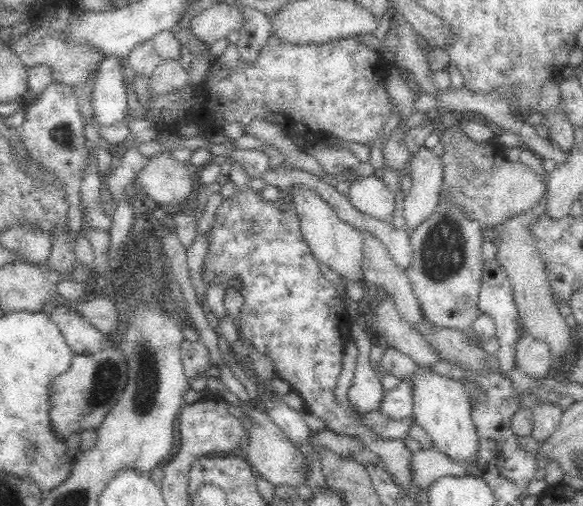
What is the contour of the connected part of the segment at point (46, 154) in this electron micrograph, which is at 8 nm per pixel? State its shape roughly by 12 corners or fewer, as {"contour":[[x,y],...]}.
{"contour":[[60,79],[26,111],[26,149],[66,181],[75,261],[93,270],[80,232],[80,93]]}

